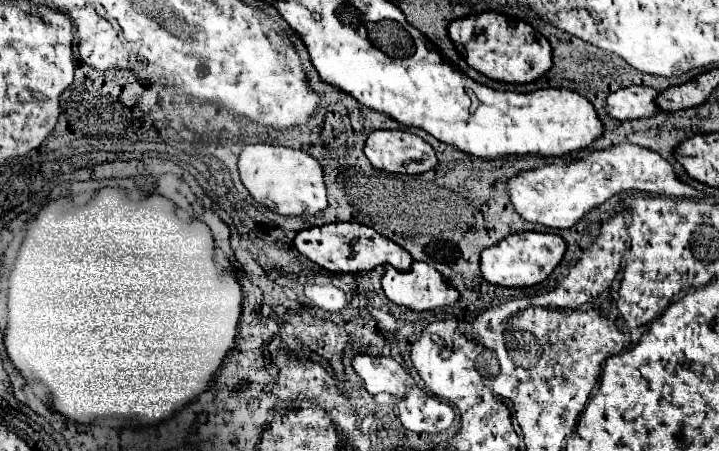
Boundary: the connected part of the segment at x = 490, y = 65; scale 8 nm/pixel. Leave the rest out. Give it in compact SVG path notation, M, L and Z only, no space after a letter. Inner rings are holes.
M478 12L478 16L452 20L448 26L448 36L468 66L492 80L526 84L544 76L552 66L552 48L548 40L518 18L496 12Z

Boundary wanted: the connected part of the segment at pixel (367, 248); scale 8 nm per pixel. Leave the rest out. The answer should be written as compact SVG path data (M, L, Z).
M342 222L342 224L324 224L318 228L308 228L296 234L294 246L300 254L304 254L314 264L330 270L330 272L362 272L372 270L380 264L390 264L402 272L412 266L412 256L394 244L390 238L380 236L376 230L358 224L358 222Z

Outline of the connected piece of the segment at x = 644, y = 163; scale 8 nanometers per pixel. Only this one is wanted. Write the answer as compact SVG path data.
M618 144L618 146L604 148L604 150L592 150L588 156L584 156L576 162L570 162L570 164L544 164L534 170L524 170L522 174L512 176L506 182L506 186L508 186L506 192L508 192L510 202L516 208L516 212L524 220L538 222L548 228L572 228L588 210L600 206L602 202L606 202L620 190L646 190L646 192L664 194L664 196L700 196L698 190L690 188L688 184L684 184L676 178L672 166L666 160L662 160L662 156L658 156L656 152L650 152L642 146L634 146L634 144Z

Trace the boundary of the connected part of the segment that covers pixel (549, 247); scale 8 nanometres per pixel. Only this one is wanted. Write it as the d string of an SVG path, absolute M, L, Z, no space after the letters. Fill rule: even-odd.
M516 232L506 236L506 240L500 240L498 244L482 250L480 256L480 268L484 280L496 286L508 286L508 288L522 288L522 286L534 286L542 282L562 260L566 252L566 242L558 234L550 232Z

